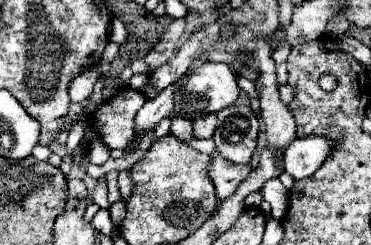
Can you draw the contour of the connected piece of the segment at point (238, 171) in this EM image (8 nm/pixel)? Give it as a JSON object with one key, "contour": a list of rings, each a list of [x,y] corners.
{"contour":[[[218,154],[210,156],[208,176],[210,176],[210,180],[216,188],[216,198],[218,200],[224,200],[232,192],[236,192],[240,180],[244,180],[248,176],[248,172],[252,172],[252,168],[248,164],[244,164],[244,166],[232,164],[230,160],[224,160]]]}

